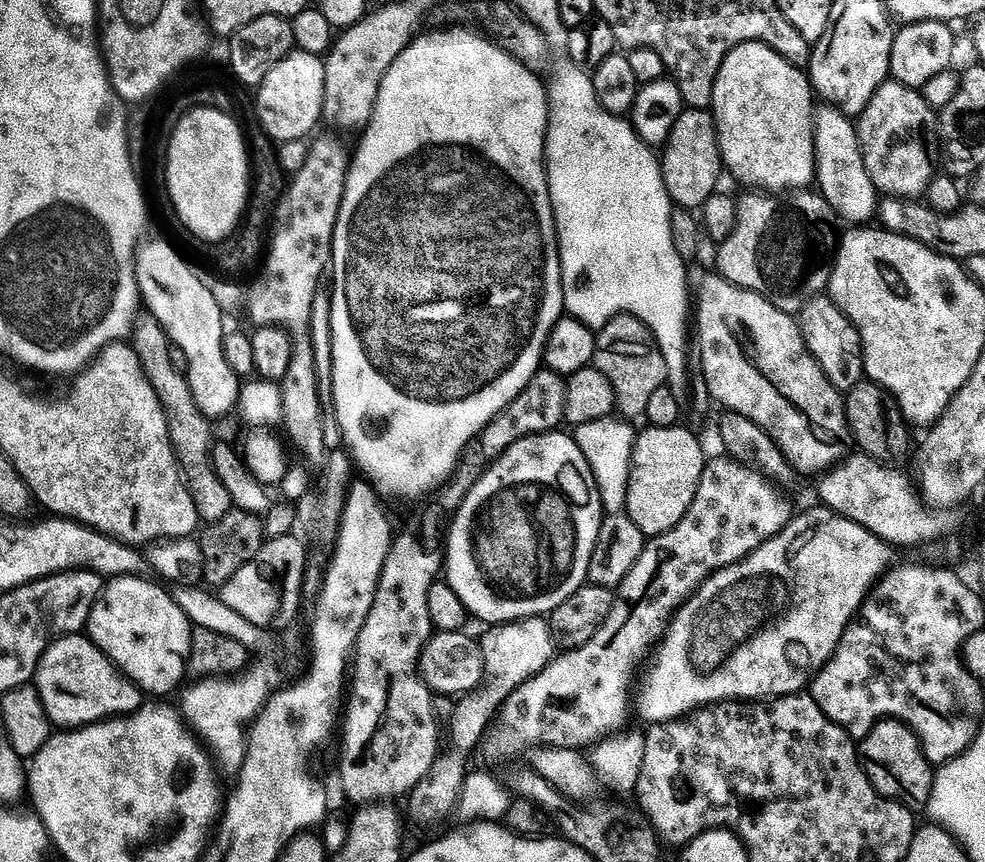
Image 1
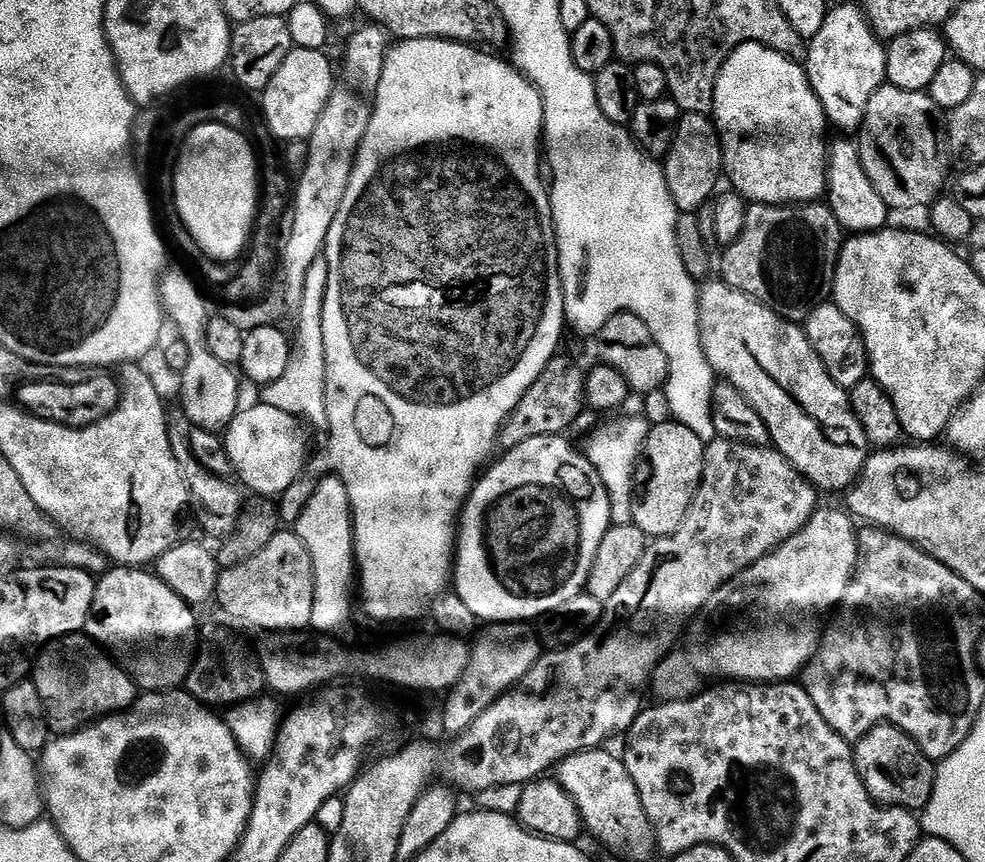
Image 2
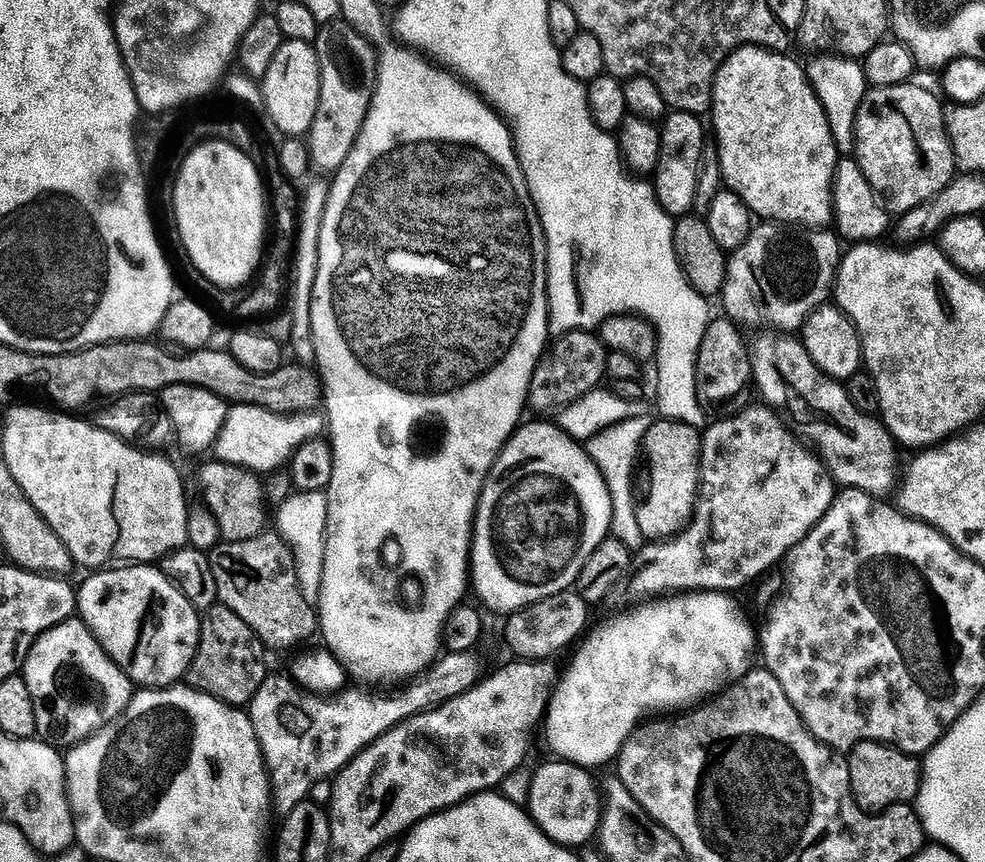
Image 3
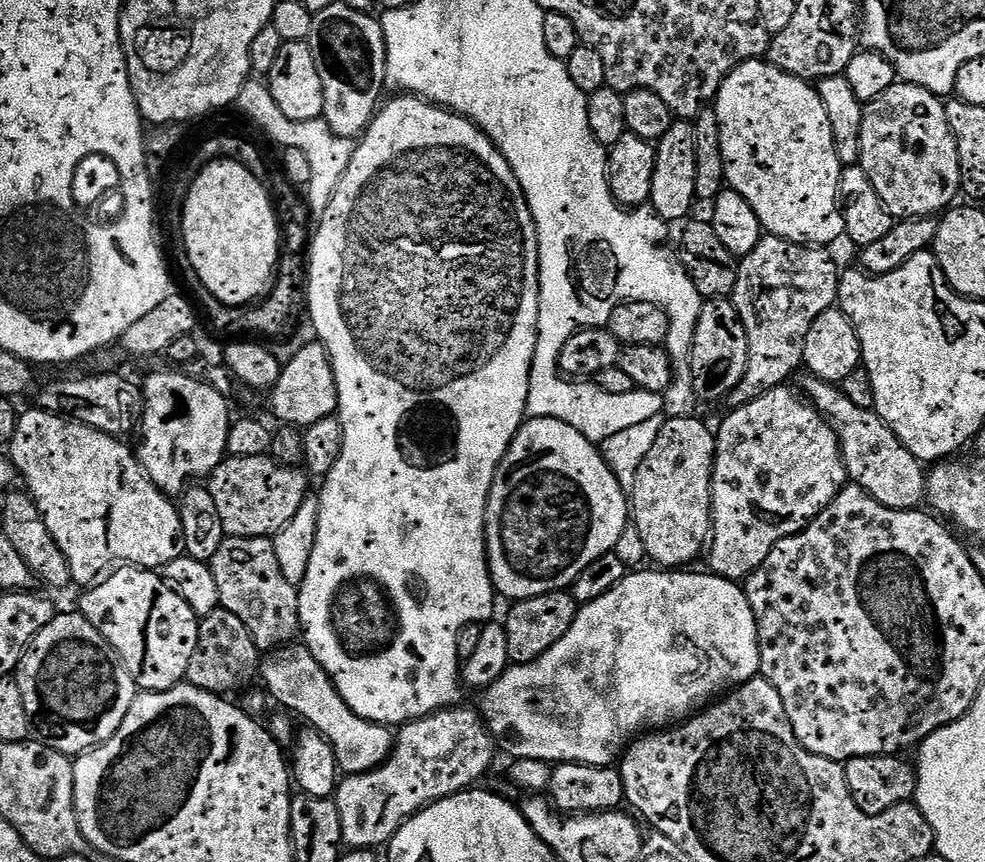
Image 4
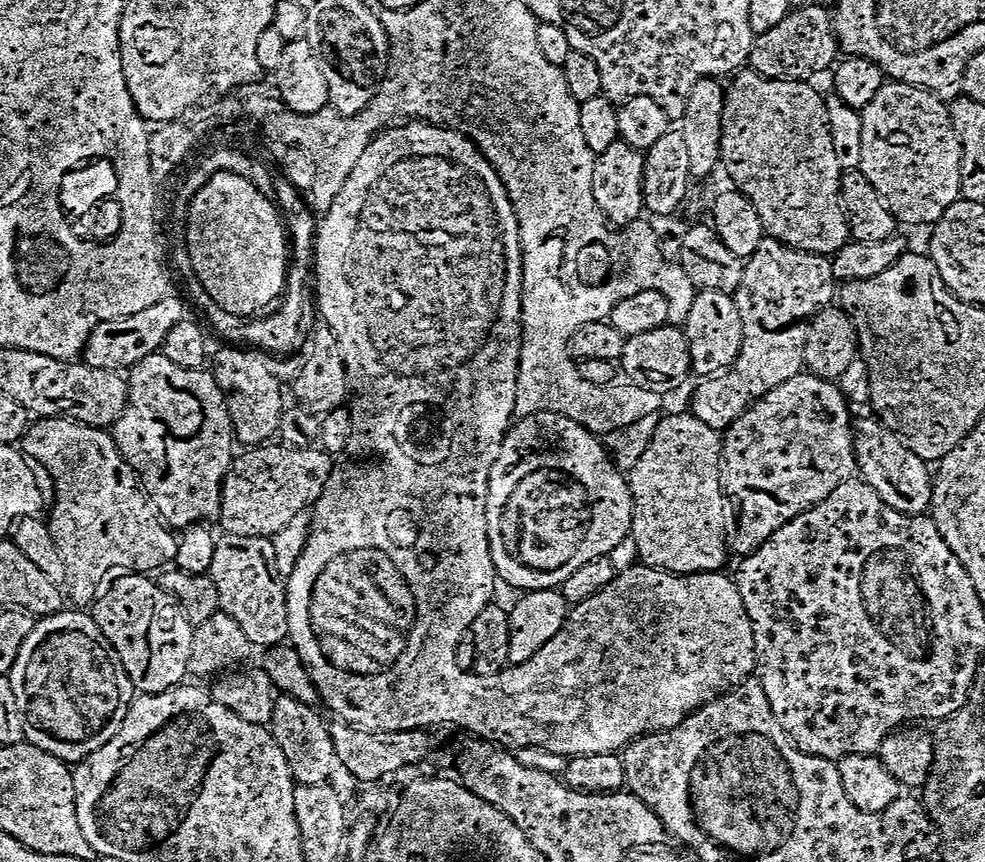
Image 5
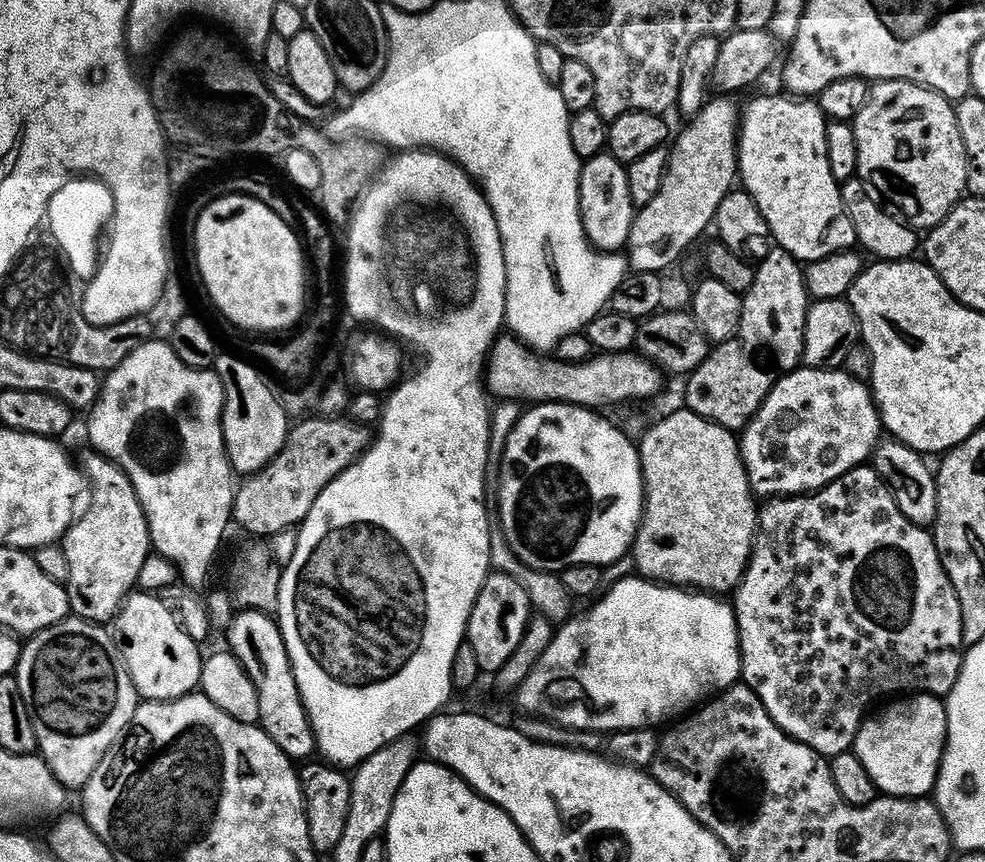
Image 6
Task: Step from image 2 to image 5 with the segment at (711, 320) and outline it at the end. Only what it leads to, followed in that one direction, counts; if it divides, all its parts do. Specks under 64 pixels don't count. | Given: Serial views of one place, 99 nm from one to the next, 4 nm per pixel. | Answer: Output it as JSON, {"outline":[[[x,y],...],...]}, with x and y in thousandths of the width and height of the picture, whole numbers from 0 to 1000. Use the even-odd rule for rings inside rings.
{"outline":[[[889,485],[884,486],[870,486],[867,492],[867,534],[869,529],[872,551],[888,568],[891,578],[908,593],[919,594],[922,599],[939,597],[946,587],[946,548],[943,535],[932,531],[932,527],[928,527],[928,522],[924,522],[916,507],[901,492]]]}

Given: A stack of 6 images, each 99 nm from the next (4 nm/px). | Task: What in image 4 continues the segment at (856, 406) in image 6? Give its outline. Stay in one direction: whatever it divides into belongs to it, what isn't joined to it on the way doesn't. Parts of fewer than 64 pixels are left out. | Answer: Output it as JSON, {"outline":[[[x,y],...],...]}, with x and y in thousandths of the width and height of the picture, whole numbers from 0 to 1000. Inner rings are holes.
{"outline":[[[800,448],[781,449],[769,464],[747,473],[731,492],[727,507],[727,534],[723,537],[723,621],[718,637],[718,658],[735,673],[758,674],[775,657],[782,638],[794,624],[809,622],[820,604],[825,603],[862,560],[857,537],[849,543],[831,543],[841,534],[841,524],[849,524],[851,512],[845,493],[823,468],[817,466]]]}

